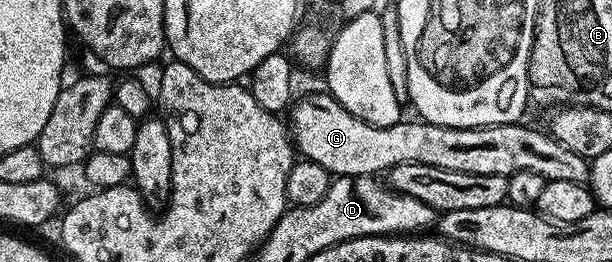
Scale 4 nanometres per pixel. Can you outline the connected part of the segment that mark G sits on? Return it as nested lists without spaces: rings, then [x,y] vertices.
[[[329,94],[296,99],[290,116],[289,132],[298,155],[325,166],[332,177],[378,177],[398,164],[420,164],[465,174],[509,177],[517,170],[533,170],[547,180],[578,184],[587,184],[589,180],[588,157],[573,154],[573,150],[561,146],[561,142],[554,140],[546,131],[526,128],[523,122],[484,128],[450,128],[414,118],[382,128],[349,114],[349,110],[345,110]]]

